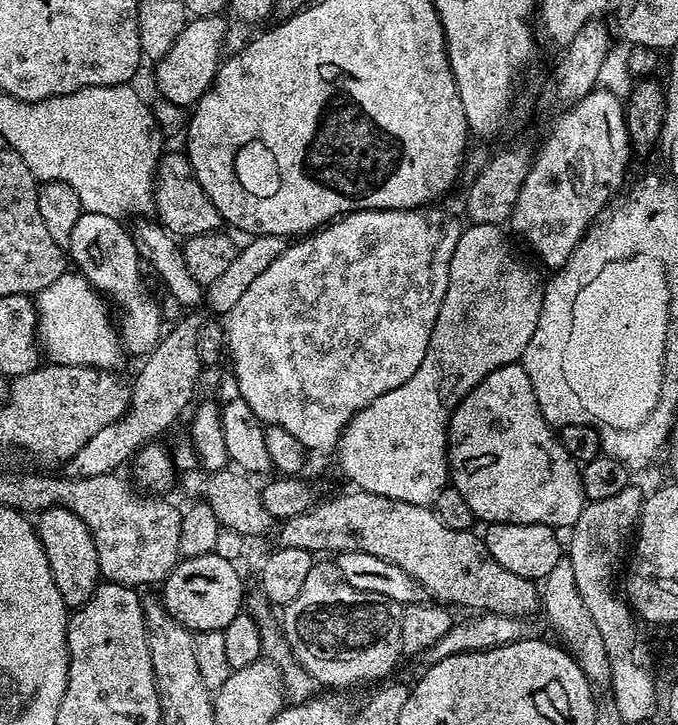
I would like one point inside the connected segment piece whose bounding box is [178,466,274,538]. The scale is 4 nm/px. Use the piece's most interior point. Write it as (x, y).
(232, 494)

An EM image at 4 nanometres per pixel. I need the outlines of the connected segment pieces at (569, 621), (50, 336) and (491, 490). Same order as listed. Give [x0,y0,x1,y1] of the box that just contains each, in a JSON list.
[[540,558,612,685],[34,270,126,370],[448,363,585,530]]

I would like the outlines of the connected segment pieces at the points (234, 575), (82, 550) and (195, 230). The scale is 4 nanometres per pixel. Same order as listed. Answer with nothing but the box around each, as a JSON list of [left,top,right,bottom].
[[162,551,246,634],[34,508,102,610],[152,151,221,238]]

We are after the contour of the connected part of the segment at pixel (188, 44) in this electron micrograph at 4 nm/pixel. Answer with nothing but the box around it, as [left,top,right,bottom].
[155,15,228,110]

